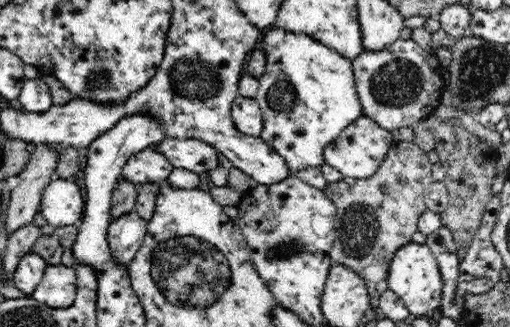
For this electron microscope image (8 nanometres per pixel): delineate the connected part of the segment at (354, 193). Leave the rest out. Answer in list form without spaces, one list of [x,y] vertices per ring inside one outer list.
[[[394,142],[377,173],[370,179],[344,178],[342,181],[328,182],[323,190],[337,209],[337,234],[329,253],[331,265],[344,265],[361,276],[370,294],[370,307],[375,311],[378,311],[380,296],[389,288],[387,277],[394,253],[412,242],[412,235],[418,231],[419,217],[427,210],[423,195],[434,182],[431,167],[432,163],[428,160],[426,152],[417,143]]]

